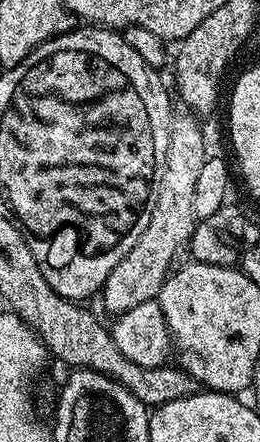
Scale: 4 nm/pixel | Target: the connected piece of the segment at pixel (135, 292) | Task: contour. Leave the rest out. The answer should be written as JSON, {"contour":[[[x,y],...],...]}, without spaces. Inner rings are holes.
{"contour":[[[187,110],[177,111],[173,115],[170,142],[166,146],[166,162],[158,173],[160,181],[156,187],[156,201],[150,222],[146,230],[142,230],[138,242],[130,246],[130,254],[126,254],[126,258],[122,258],[122,262],[110,270],[102,289],[104,308],[112,312],[113,317],[159,297],[162,286],[177,263],[176,255],[187,249],[188,240],[194,234],[197,222],[194,214],[194,189],[198,187],[202,166],[210,155],[209,149],[204,149],[204,132],[199,123],[201,121]]]}

